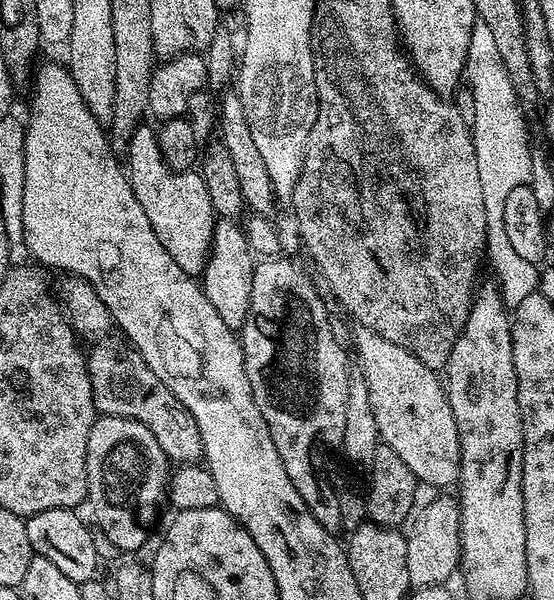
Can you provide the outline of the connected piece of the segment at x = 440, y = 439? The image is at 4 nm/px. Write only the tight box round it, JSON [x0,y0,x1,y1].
[352,326,461,489]

